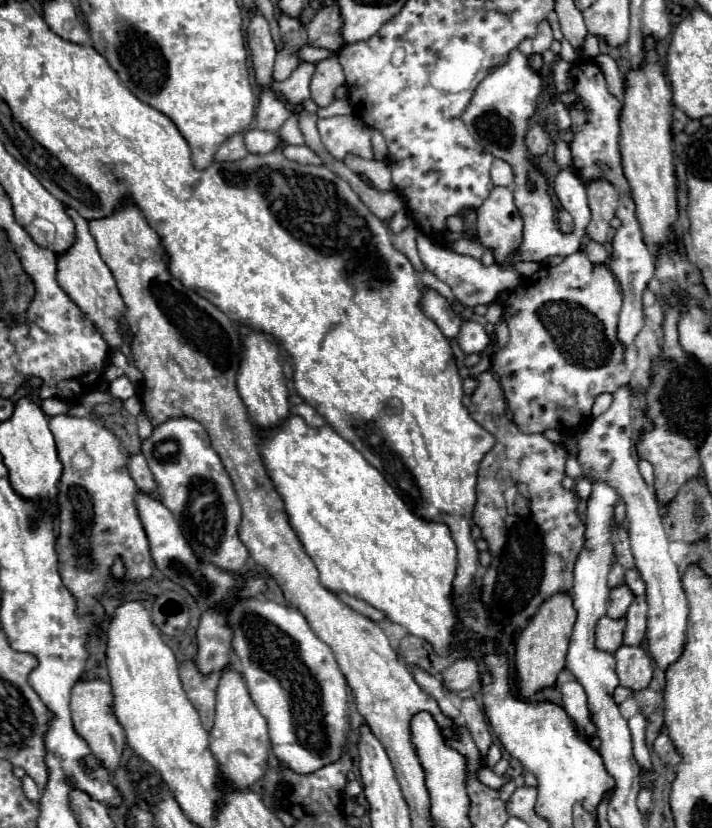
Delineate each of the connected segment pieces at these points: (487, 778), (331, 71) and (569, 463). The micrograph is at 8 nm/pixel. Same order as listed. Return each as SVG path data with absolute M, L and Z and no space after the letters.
M478 767L476 779L478 779L482 785L490 787L490 789L500 789L500 787L504 785L504 779L498 777L490 767Z
M338 57L318 61L314 65L314 75L310 81L310 97L318 107L326 107L334 101L334 91L344 83L344 71Z
M576 453L568 455L568 459L566 459L566 475L570 475L572 479L578 479L582 475L582 465L578 463L578 455Z

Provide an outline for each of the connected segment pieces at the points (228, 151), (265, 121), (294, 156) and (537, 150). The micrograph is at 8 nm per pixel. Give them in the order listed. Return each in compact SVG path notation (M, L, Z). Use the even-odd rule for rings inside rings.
M236 133L220 145L220 149L216 153L216 161L240 161L246 155L248 155L248 151L244 145L244 137L242 137L242 133Z
M264 91L260 95L258 111L256 111L256 127L262 131L278 131L282 123L290 117L288 109L280 99L276 99L274 91Z
M286 145L286 147L282 149L282 153L284 153L286 159L296 161L296 163L300 163L300 165L322 165L320 157L318 157L314 151L310 151L306 145L300 145L300 147L296 147L296 145Z
M538 123L530 125L530 129L528 129L528 133L526 133L528 151L530 151L532 155L542 155L542 153L546 153L548 143L550 143L550 135L544 131L544 127L538 125Z

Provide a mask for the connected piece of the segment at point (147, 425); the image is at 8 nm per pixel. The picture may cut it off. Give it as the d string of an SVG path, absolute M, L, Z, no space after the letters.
M142 409L142 413L138 413L138 435L142 437L142 439L146 439L146 437L150 437L150 433L152 433L152 423L150 423L150 419L148 419L148 415L146 415L146 411Z

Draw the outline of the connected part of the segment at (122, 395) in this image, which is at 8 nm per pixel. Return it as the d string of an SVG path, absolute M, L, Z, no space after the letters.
M124 375L124 377L120 377L120 379L116 379L116 381L112 381L108 385L108 395L116 397L120 401L126 401L126 399L130 399L130 397L136 395L136 385Z

